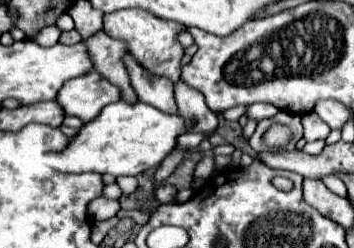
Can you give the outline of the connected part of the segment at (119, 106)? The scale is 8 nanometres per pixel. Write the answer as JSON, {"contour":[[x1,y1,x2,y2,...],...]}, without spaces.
{"contour":[[117,101,107,105,97,119,83,125,79,135,71,139,67,149,51,153,49,163,63,173,109,173,109,175,139,175,155,169,177,145,177,137,187,133,187,121,179,113,163,113,147,103]]}

